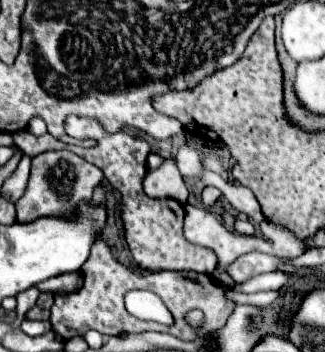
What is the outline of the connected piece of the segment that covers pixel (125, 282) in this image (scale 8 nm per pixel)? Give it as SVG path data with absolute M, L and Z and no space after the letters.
M102 234L96 238L96 244L92 244L92 252L90 252L88 260L84 262L84 268L80 268L80 270L84 274L84 286L78 292L54 298L54 304L50 308L52 328L56 328L58 324L64 324L68 330L76 330L80 334L84 334L88 330L98 330L100 334L108 334L108 336L116 336L120 332L144 332L144 330L164 332L164 324L144 322L126 312L122 298L128 290L140 288L140 276L134 274L132 270L128 270L126 266L122 266L110 254L110 248Z

